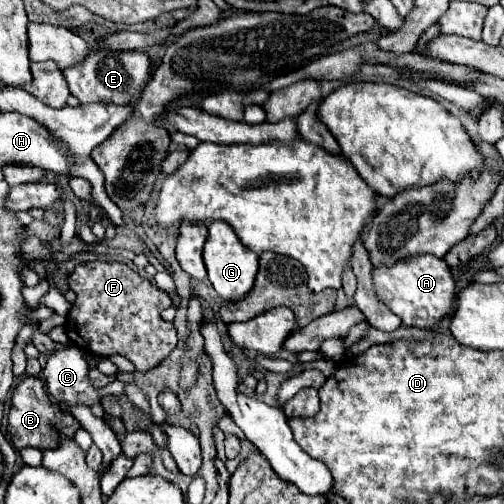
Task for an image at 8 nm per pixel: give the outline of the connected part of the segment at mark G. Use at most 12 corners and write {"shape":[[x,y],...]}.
{"shape":[[210,221],[204,243],[208,279],[222,299],[242,299],[258,253],[230,225]]}

